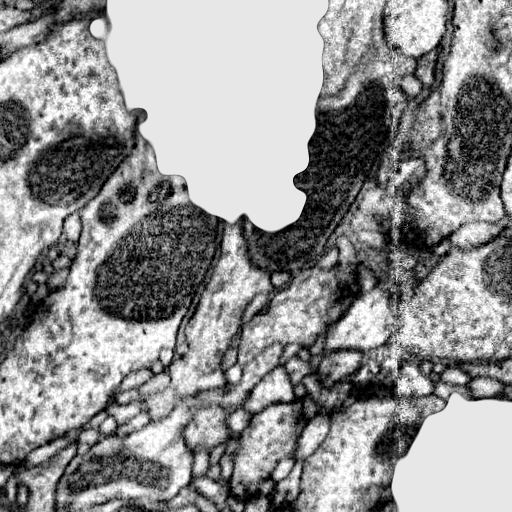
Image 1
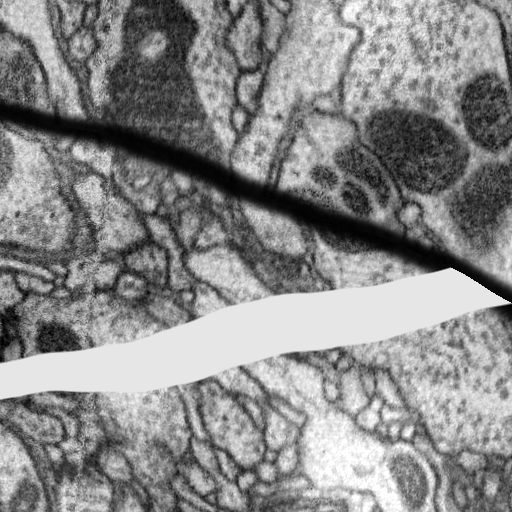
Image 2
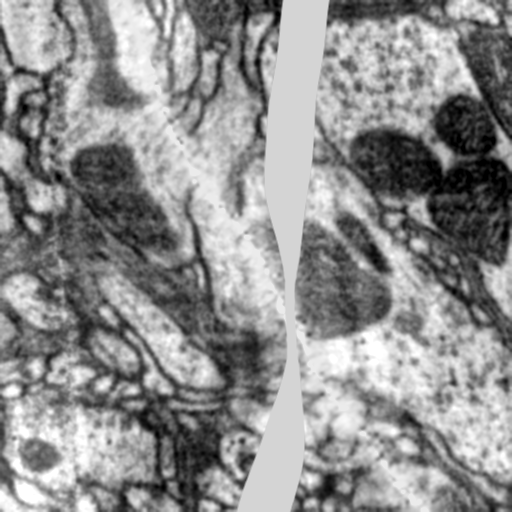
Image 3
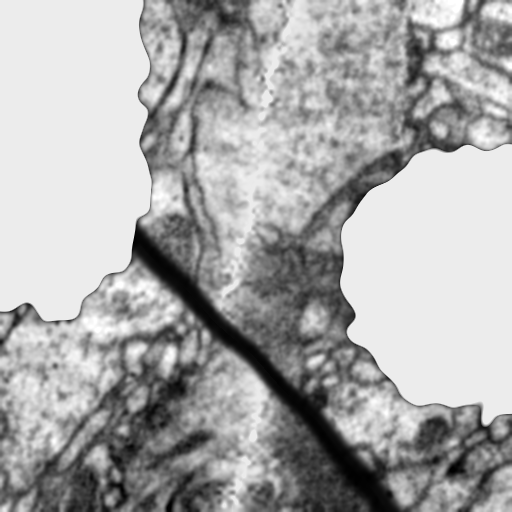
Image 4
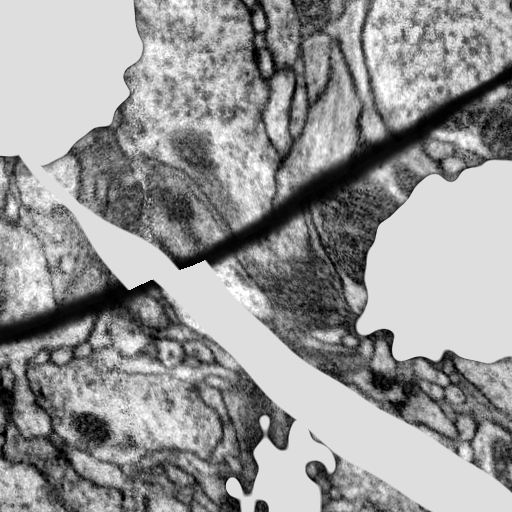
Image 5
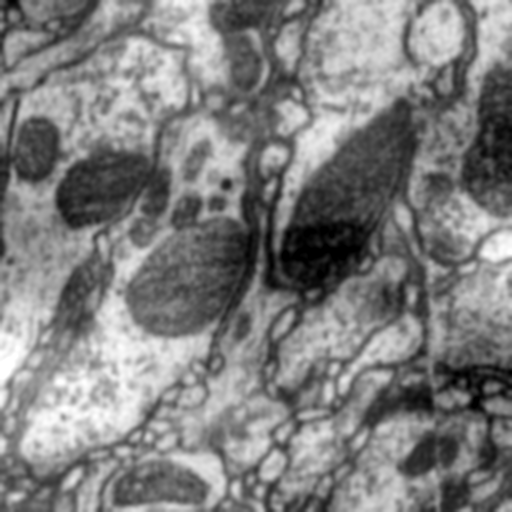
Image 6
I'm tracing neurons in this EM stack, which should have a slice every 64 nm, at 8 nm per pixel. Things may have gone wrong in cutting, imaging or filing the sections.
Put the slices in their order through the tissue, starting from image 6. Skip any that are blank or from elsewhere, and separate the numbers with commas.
6, 1, 2, 3, 5, 4

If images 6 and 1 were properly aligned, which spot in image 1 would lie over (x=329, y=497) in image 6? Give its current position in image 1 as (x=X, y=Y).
(x=289, y=485)

